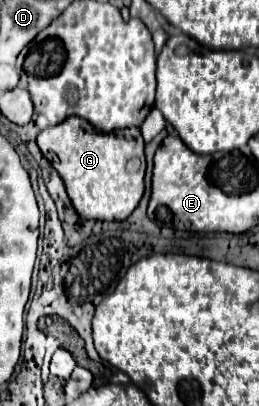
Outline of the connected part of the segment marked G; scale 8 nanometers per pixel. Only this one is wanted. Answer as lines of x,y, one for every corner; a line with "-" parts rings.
71,116
57,126
45,128
37,136
37,146
43,156
51,162
51,166
59,172
65,182
67,194
73,202
73,208
81,218
93,220
125,220
139,204
143,196
143,176
145,176
145,154
143,154
143,138
139,130
137,136
125,138
121,132
103,132
89,124
79,116

